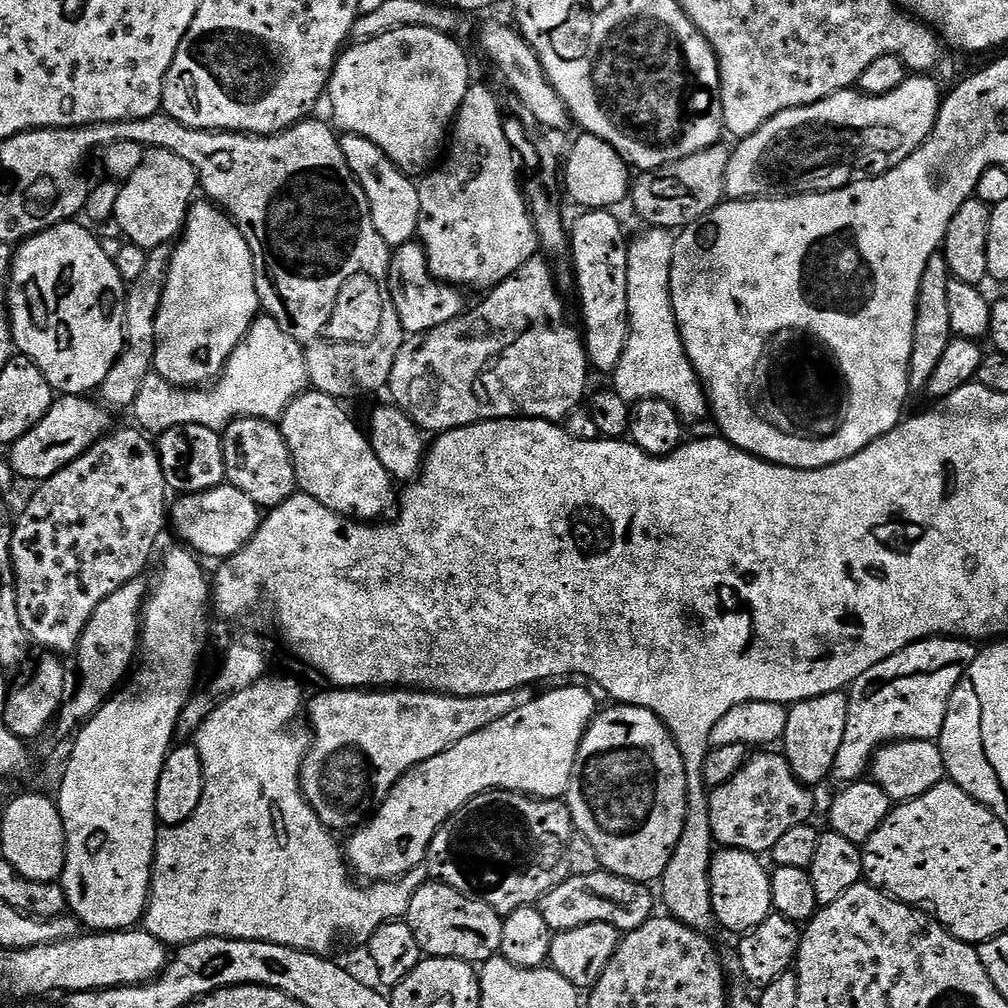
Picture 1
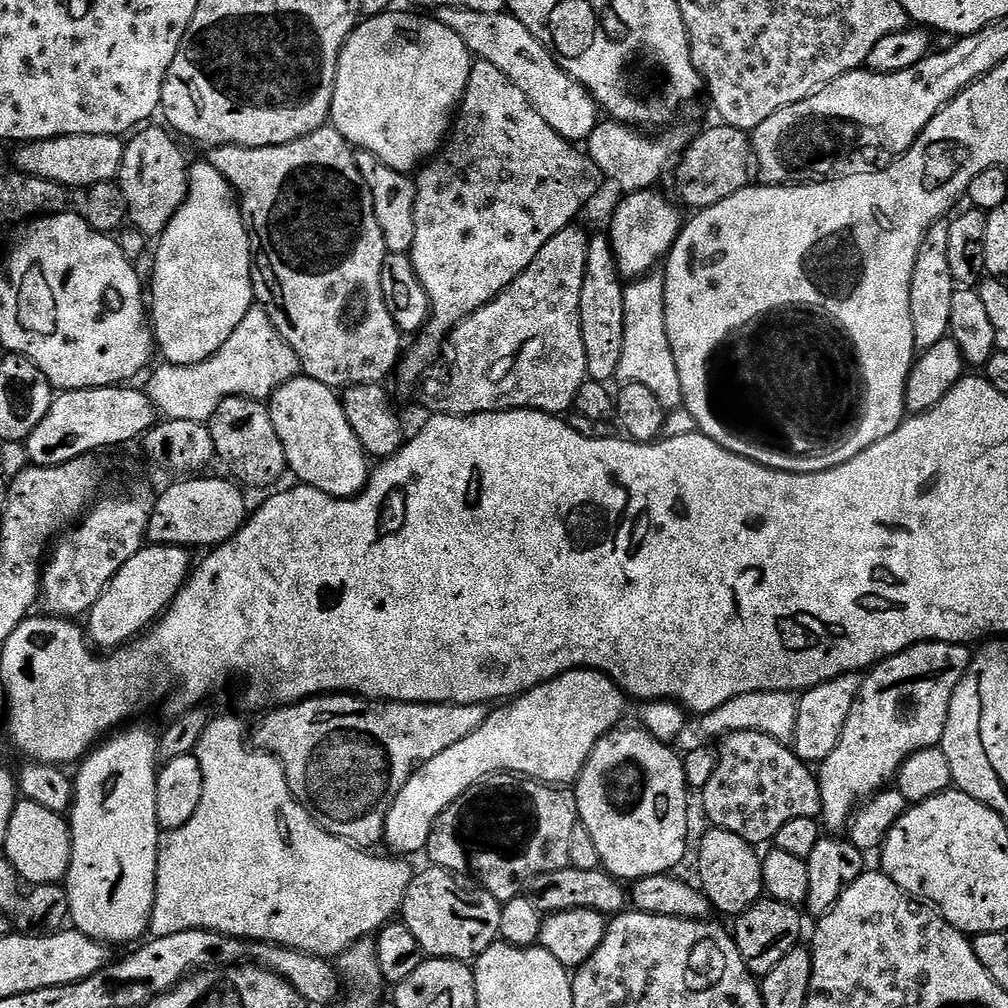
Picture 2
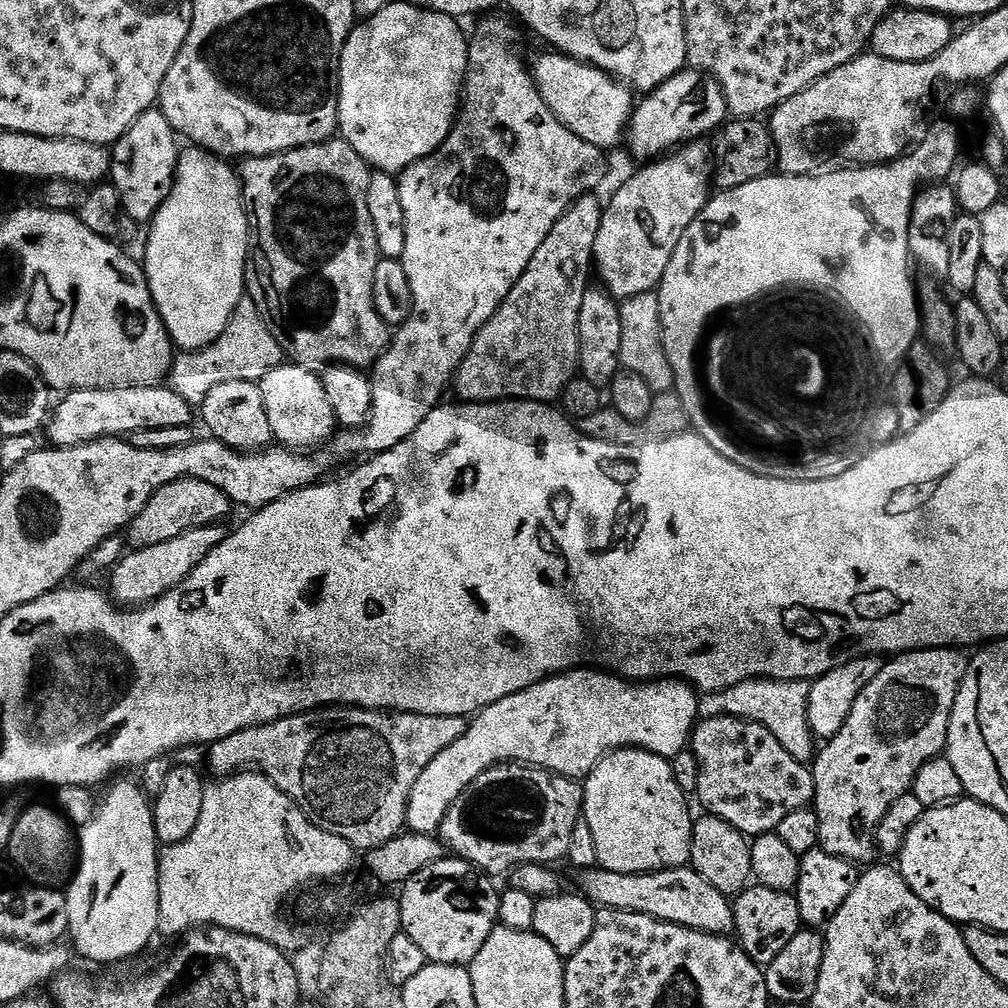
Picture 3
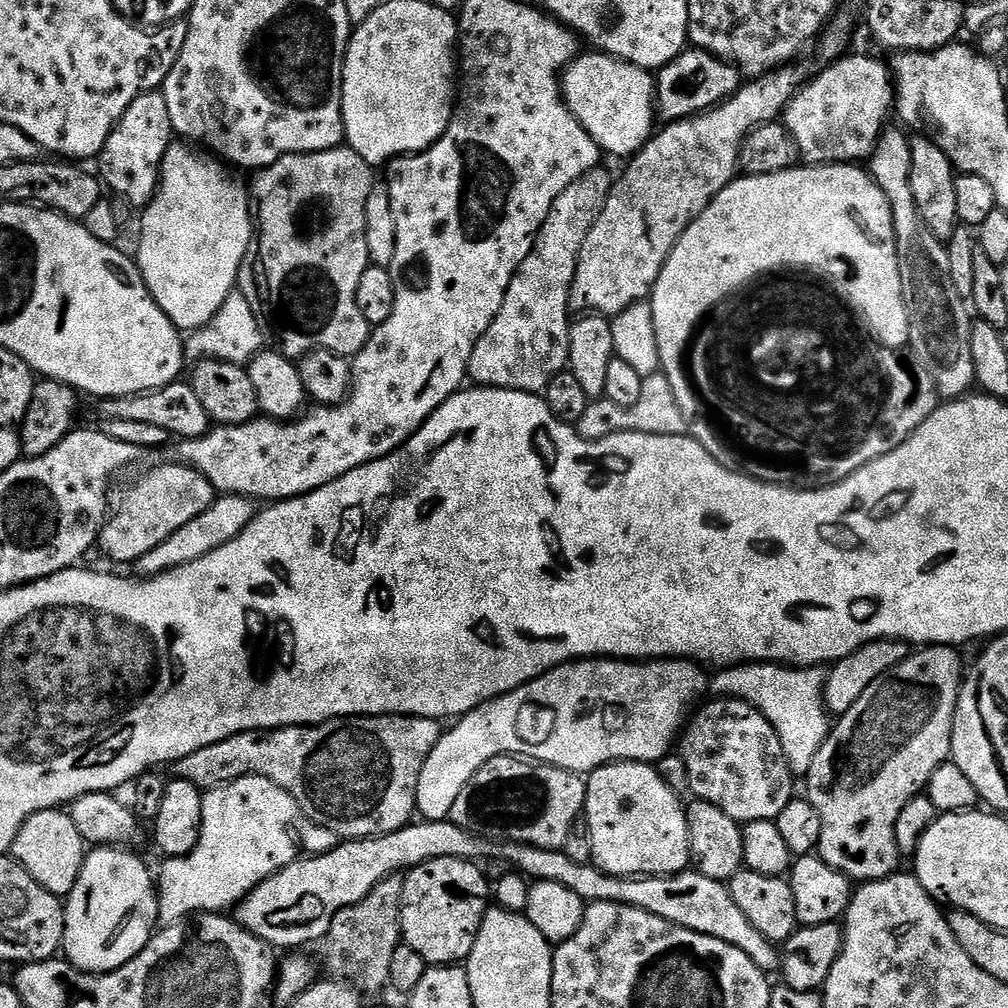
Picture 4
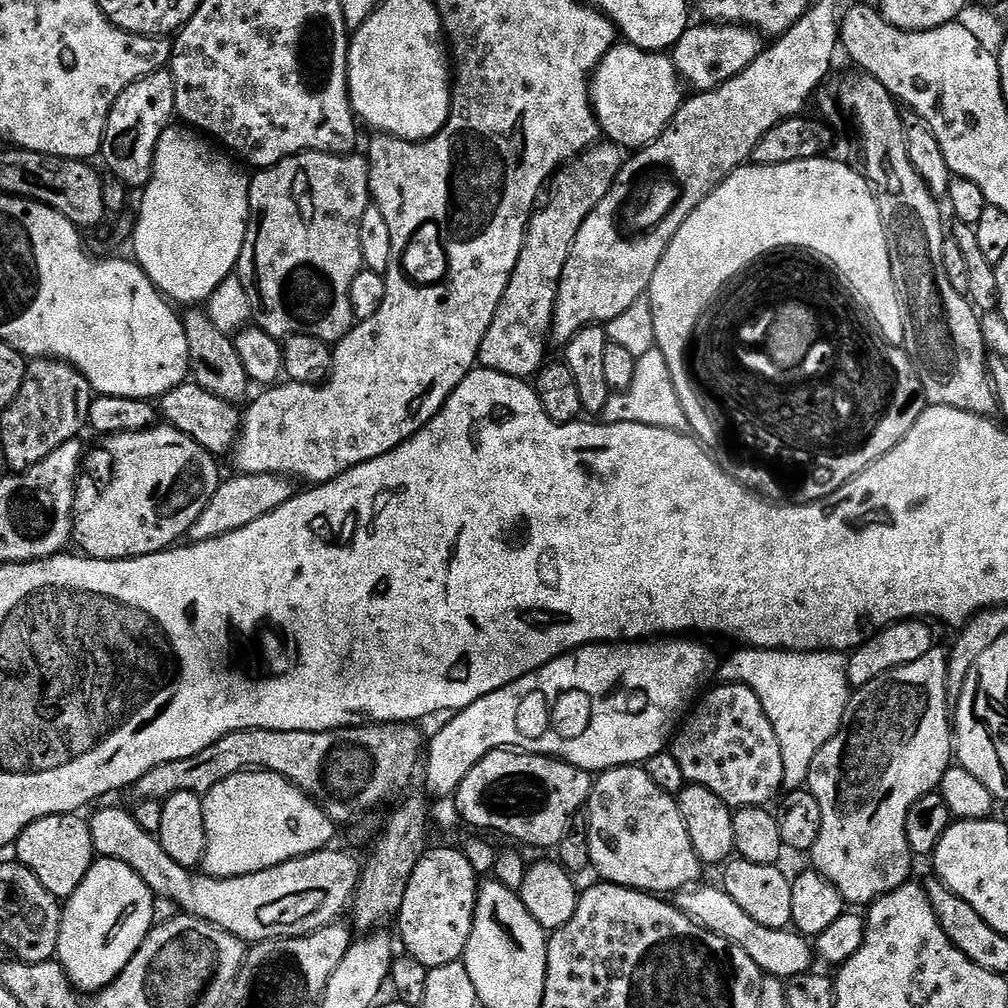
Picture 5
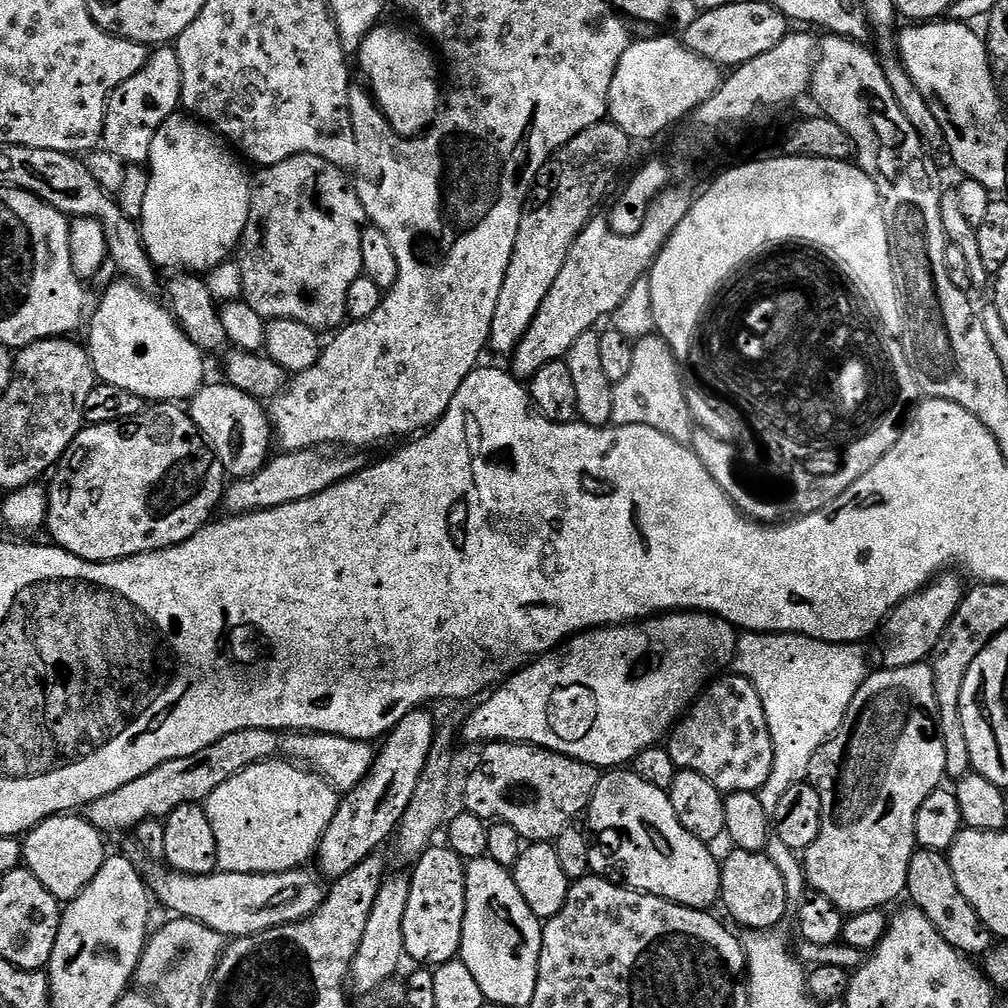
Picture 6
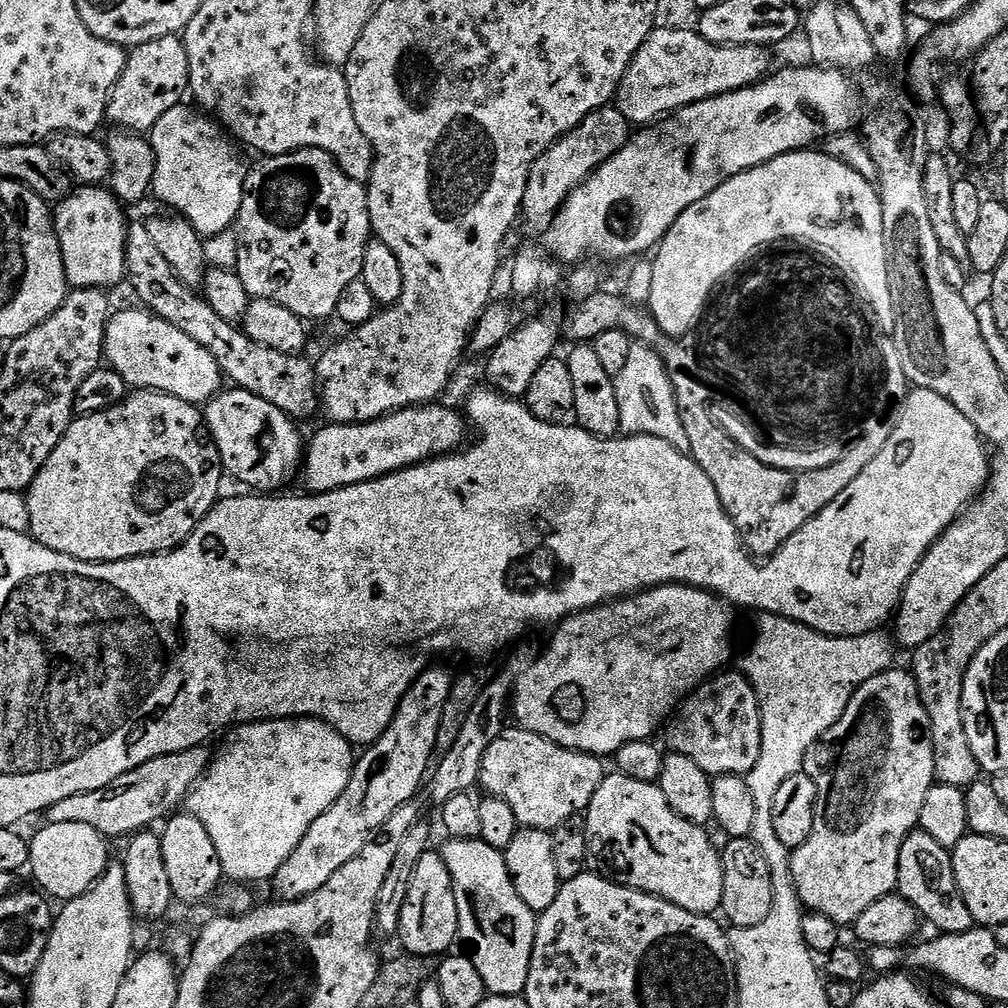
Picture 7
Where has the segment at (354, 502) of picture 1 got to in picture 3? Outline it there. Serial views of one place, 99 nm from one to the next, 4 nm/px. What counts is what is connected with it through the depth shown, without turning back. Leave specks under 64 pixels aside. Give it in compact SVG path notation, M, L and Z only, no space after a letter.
M285 362L270 370L258 383L277 445L293 450L316 450L331 441L338 428L334 406L330 406L320 377L311 367Z

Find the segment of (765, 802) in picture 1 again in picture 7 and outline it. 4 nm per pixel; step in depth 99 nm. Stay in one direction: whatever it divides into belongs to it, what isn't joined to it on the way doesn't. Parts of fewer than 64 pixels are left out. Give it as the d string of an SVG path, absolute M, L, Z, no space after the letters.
M724 670L695 688L667 721L668 752L686 754L709 778L747 777L762 754L760 703L752 683L739 671Z

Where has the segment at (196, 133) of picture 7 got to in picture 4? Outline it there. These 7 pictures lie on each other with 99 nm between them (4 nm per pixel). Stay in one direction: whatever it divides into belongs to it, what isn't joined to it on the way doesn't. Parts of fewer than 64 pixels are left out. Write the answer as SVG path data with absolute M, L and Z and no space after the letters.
M173 142L164 155L164 163L160 166L160 186L156 190L155 196L148 201L143 209L144 217L140 220L140 249L134 252L134 259L139 267L142 278L150 290L150 294L156 299L156 305L168 317L175 328L180 329L181 333L191 334L197 328L205 328L210 321L218 314L222 307L222 302L237 287L240 279L240 267L244 261L244 256L248 252L250 242L254 238L254 208L250 203L250 192L240 180L232 177L233 169L225 161L217 158L213 153L200 146L193 146L188 142Z

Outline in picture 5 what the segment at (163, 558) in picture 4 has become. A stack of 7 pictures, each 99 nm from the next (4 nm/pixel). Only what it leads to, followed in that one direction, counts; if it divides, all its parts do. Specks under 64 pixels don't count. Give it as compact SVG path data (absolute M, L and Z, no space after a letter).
M232 474L229 480L227 477L218 486L214 498L210 498L210 506L198 514L198 522L190 526L187 539L205 542L234 530L242 530L242 526L250 526L250 522L258 522L258 518L266 518L266 514L278 510L278 506L290 502L297 492L297 485L287 476Z

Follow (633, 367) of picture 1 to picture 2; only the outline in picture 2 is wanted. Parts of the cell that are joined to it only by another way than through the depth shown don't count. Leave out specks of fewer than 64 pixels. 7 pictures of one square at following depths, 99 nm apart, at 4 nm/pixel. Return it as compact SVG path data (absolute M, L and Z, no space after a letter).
M649 274L638 280L633 280L624 290L624 341L622 342L622 365L640 364L640 376L638 383L647 386L654 398L662 402L665 410L679 409L684 403L682 398L682 384L678 382L678 368L674 366L674 353L670 350L670 342L666 334L666 322L664 321L664 278L660 274Z

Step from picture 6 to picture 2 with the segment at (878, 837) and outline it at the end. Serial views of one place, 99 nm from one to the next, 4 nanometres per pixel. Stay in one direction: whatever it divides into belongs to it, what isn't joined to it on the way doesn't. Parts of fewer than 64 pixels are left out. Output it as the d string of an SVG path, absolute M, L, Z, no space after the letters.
M946 642L915 644L912 648L902 650L902 654L886 658L861 679L858 698L850 710L850 718L846 718L842 738L838 746L834 746L834 754L830 754L830 758L826 758L818 768L818 779L822 790L822 810L819 819L827 831L828 828L832 831L829 833L843 833L856 809L865 800L869 800L878 792L883 792L895 781L906 758L910 758L918 750L935 748L939 745L946 730L946 718L950 702L954 698L954 690L958 682L962 682L973 655L973 649L967 644Z

